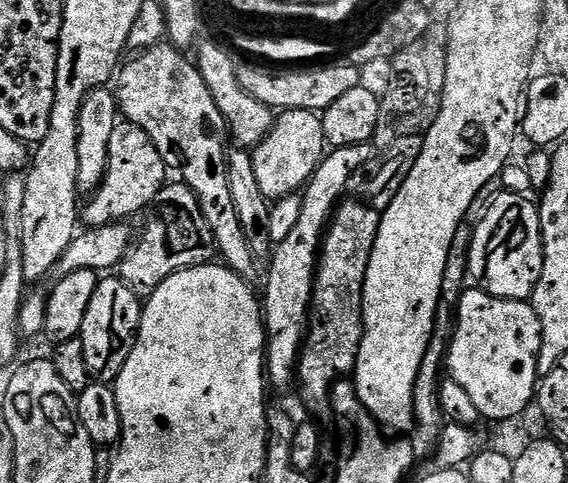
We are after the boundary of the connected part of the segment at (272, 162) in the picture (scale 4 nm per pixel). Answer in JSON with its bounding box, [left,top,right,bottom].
[252,110,327,202]

